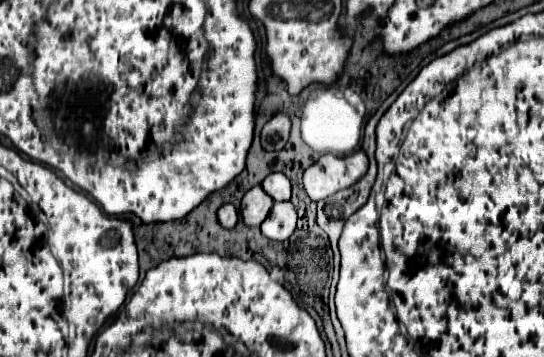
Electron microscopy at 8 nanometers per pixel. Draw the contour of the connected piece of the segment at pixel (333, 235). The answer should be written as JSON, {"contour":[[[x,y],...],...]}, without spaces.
{"contour":[[[364,136],[362,140],[362,148],[368,154],[370,160],[370,168],[368,172],[350,188],[340,190],[324,200],[318,202],[318,224],[320,228],[328,234],[330,238],[330,246],[332,250],[336,250],[340,232],[344,228],[344,222],[366,204],[374,178],[376,178],[376,160],[374,160],[374,138],[372,136]]]}

